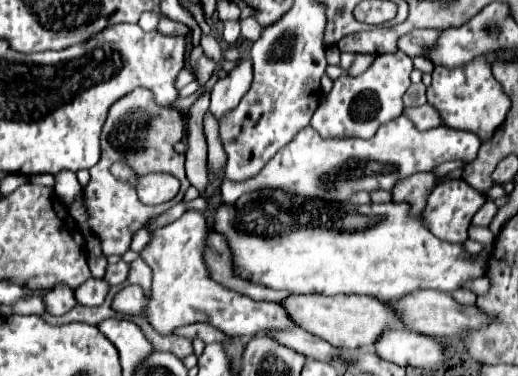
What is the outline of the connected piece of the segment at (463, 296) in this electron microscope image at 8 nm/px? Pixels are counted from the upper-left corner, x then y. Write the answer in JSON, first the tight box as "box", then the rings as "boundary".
{"box":[452,288,476,306],"boundary":[[[464,288],[454,290],[454,292],[452,292],[452,298],[454,298],[456,302],[462,302],[464,306],[472,306],[472,304],[476,302],[476,294],[472,294],[470,290],[464,290]]]}

